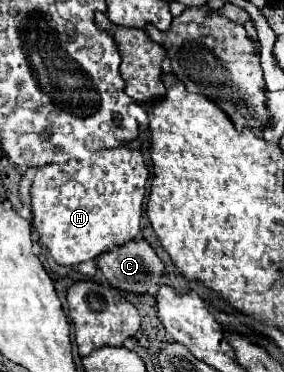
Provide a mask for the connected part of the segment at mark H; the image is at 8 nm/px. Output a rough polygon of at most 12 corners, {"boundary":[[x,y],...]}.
{"boundary":[[126,146],[40,168],[30,192],[58,264],[136,238],[148,168]]}

